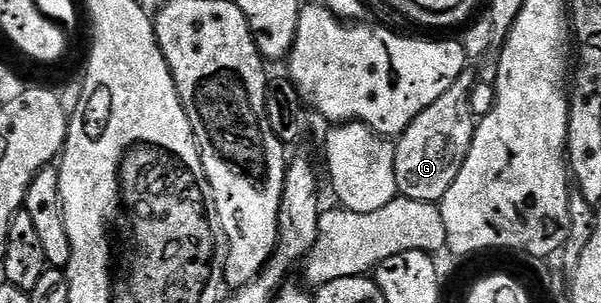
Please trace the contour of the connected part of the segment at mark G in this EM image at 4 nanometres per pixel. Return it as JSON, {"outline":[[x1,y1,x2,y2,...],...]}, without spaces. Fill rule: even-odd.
{"outline":[[464,68,457,81,433,105,421,109,421,113,417,113,403,134,398,136,394,144,395,169,397,189,402,198,438,205,445,193,449,193,449,185,457,181,457,173,461,173,461,165,465,165,477,126,471,93,479,79,471,70]]}

